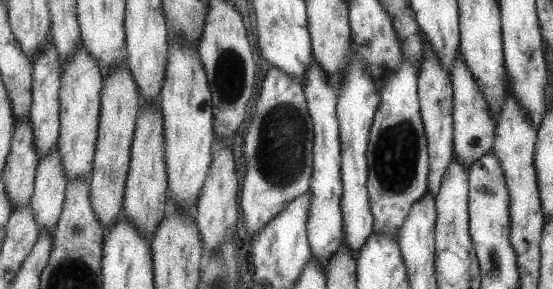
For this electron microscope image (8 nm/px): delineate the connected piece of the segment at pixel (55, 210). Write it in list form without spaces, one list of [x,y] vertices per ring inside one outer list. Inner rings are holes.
[[[57,149],[48,152],[37,161],[29,206],[39,231],[42,227],[53,233],[63,206],[66,184],[67,179]]]

